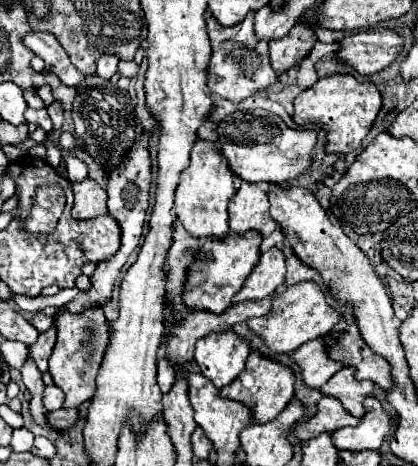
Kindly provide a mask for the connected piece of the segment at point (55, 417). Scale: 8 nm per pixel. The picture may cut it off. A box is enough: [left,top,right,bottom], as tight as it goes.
[50,408,78,430]

